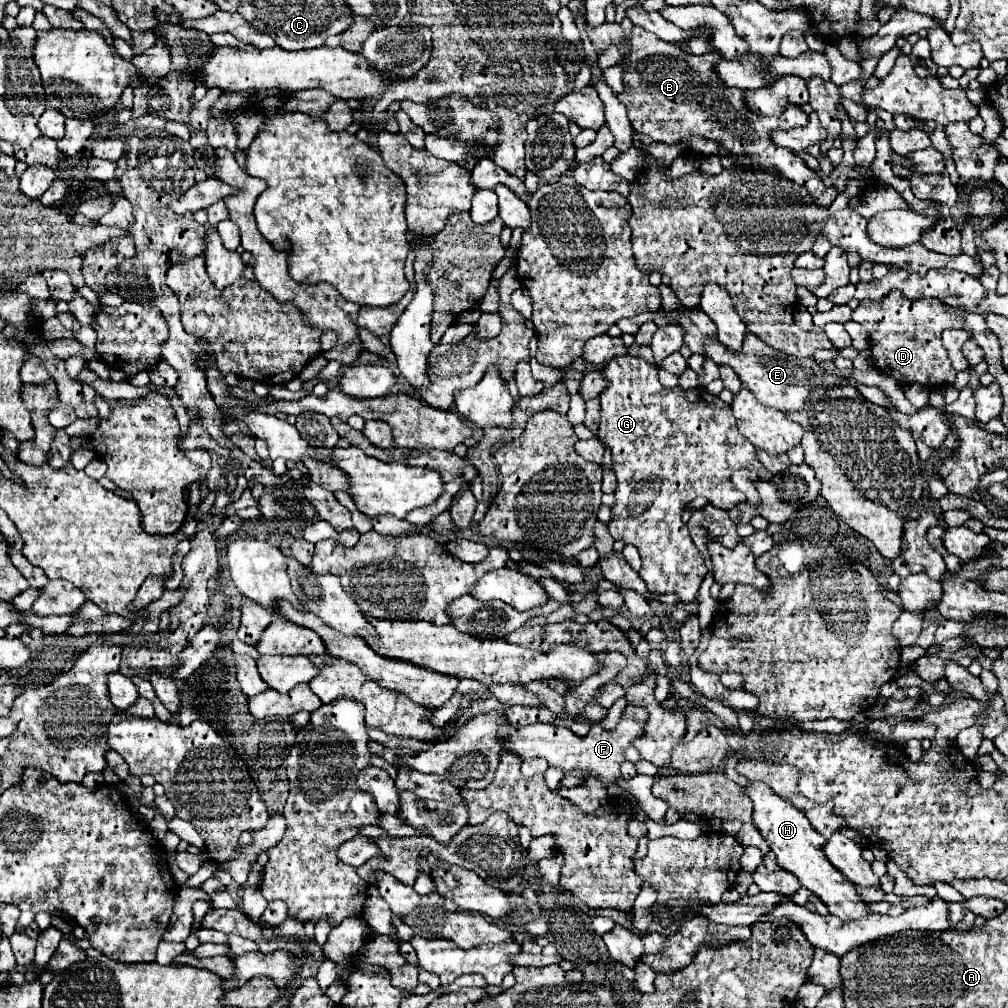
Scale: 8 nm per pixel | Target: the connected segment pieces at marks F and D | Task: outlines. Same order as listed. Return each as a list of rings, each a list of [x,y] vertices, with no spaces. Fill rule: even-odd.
[[[627,705],[617,723],[617,729],[605,729],[601,721],[595,721],[589,733],[585,737],[579,737],[567,727],[557,727],[551,723],[533,723],[521,729],[515,729],[513,725],[501,727],[499,737],[513,743],[513,749],[521,757],[543,757],[549,763],[549,767],[557,767],[565,775],[571,773],[573,769],[579,769],[583,773],[583,781],[587,779],[587,773],[597,773],[597,779],[605,787],[609,787],[621,779],[621,763],[625,761],[625,751],[627,747],[633,745],[635,739],[643,737],[647,717],[649,717],[647,709]]]
[[[893,293],[881,301],[861,301],[855,309],[853,321],[861,323],[869,333],[875,367],[885,375],[897,379],[901,385],[921,383],[929,389],[953,385],[957,371],[941,345],[941,333],[947,327],[959,327],[961,319],[943,311],[943,303],[937,299],[907,299],[905,295]]]

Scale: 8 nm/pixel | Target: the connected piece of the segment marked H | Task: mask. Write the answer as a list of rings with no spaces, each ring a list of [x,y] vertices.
[[[751,781],[745,793],[753,799],[753,823],[765,837],[771,851],[775,853],[779,867],[793,873],[799,879],[799,883],[807,887],[811,893],[815,893],[827,905],[829,913],[839,917],[841,921],[847,921],[849,917],[871,915],[869,903],[865,903],[857,893],[859,887],[851,883],[841,871],[837,871],[837,867],[823,855],[823,851],[819,851],[819,839],[823,839],[823,835],[819,835],[811,827],[803,811],[777,797],[765,783],[759,781]]]

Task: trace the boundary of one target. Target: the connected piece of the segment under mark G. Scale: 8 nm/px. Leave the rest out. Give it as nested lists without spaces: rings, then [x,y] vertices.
[[[615,357],[603,369],[607,387],[601,391],[601,423],[597,439],[611,449],[613,471],[617,475],[617,491],[613,505],[613,519],[609,523],[609,533],[613,539],[631,543],[639,549],[643,567],[639,571],[649,593],[677,593],[679,601],[693,601],[699,585],[707,573],[703,557],[695,547],[685,523],[681,521],[683,507],[695,497],[705,497],[719,509],[731,509],[733,505],[745,501],[745,495],[735,489],[731,475],[737,469],[755,469],[759,479],[771,479],[773,473],[767,471],[759,459],[757,449],[743,439],[737,429],[733,411],[717,395],[711,395],[705,387],[681,389],[679,385],[667,389],[657,379],[657,367],[649,365],[641,357]]]

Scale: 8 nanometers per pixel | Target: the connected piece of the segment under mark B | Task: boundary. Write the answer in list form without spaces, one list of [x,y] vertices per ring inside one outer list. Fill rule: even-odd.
[[[607,21],[601,27],[597,27],[595,31],[587,31],[587,33],[589,33],[589,39],[597,47],[599,53],[603,53],[609,45],[617,45],[619,49],[629,47],[629,51],[623,53],[623,61],[617,63],[619,67],[623,67],[623,83],[625,83],[625,91],[619,93],[617,99],[625,103],[627,113],[629,113],[629,121],[637,133],[643,133],[643,135],[651,137],[653,141],[667,143],[667,145],[683,143],[683,139],[687,139],[687,137],[715,139],[721,147],[727,147],[727,153],[719,155],[725,171],[739,175],[739,173],[751,169],[751,171],[763,171],[769,175],[779,175],[779,177],[791,179],[797,185],[803,185],[809,191],[809,195],[813,197],[813,203],[819,205],[821,209],[827,209],[833,203],[833,199],[839,193],[837,187],[833,187],[833,185],[825,187],[825,183],[819,179],[819,175],[813,169],[809,169],[797,153],[793,153],[791,149],[785,149],[785,147],[777,147],[771,139],[771,133],[775,133],[775,131],[789,131],[795,127],[805,127],[809,123],[809,115],[801,109],[801,105],[789,103],[779,117],[763,117],[763,115],[753,113],[745,103],[745,89],[723,85],[723,81],[717,73],[717,65],[723,61],[719,51],[711,51],[705,55],[691,55],[673,43],[663,43],[663,41],[655,39],[655,35],[645,31],[643,27],[633,27],[631,37],[627,39],[621,25],[607,23]],[[737,159],[747,159],[753,163],[753,167],[737,165]]]

